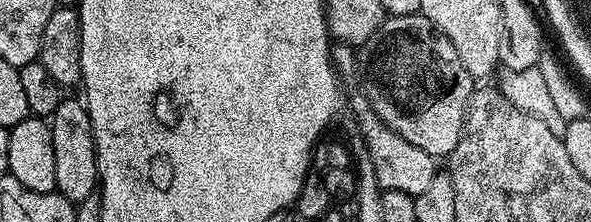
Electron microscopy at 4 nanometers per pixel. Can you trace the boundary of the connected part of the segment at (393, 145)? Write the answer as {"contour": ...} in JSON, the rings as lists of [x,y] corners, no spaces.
{"contour":[[[352,94],[349,102],[351,112],[355,115],[357,125],[361,129],[361,137],[365,141],[369,157],[373,161],[373,173],[380,188],[383,191],[420,195],[433,182],[437,170],[436,156],[425,153],[425,149],[417,149],[417,145],[405,141],[405,137],[401,137],[401,133],[395,133],[389,125],[385,125],[385,121],[381,121],[381,117],[377,117],[366,94]]]}

